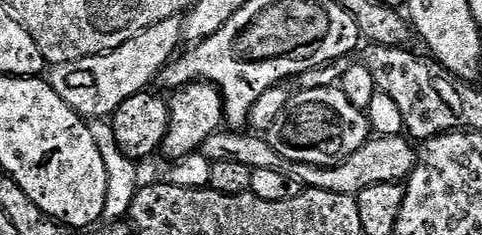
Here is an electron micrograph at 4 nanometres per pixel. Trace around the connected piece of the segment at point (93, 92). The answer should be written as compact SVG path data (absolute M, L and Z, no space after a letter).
M182 18L166 19L133 37L133 41L125 41L115 51L106 55L85 57L76 63L64 63L50 68L49 82L51 88L84 119L107 119L114 115L121 101L129 101L139 91L146 91L151 82L160 78L161 72L168 63L176 58L175 50L185 39L185 23Z

